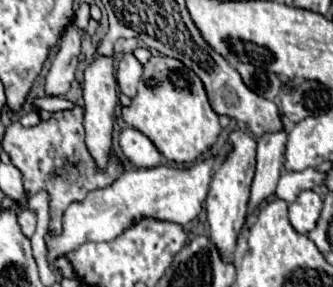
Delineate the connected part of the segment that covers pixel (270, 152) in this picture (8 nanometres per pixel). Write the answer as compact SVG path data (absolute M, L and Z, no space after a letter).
M284 130L276 134L264 134L264 138L258 140L258 164L248 200L248 218L264 200L268 200L274 194L276 182L284 170L284 150L286 150Z

